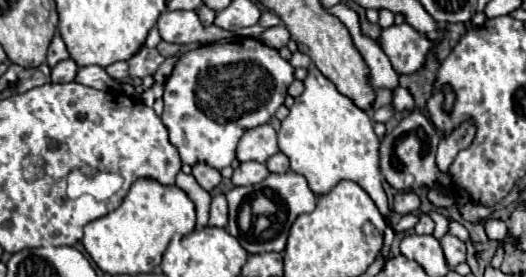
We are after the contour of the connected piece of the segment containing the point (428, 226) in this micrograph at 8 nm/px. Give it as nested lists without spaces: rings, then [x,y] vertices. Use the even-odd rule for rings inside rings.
[[[420,214],[418,222],[414,226],[414,232],[416,234],[432,234],[432,230],[434,230],[434,220],[428,214]]]

